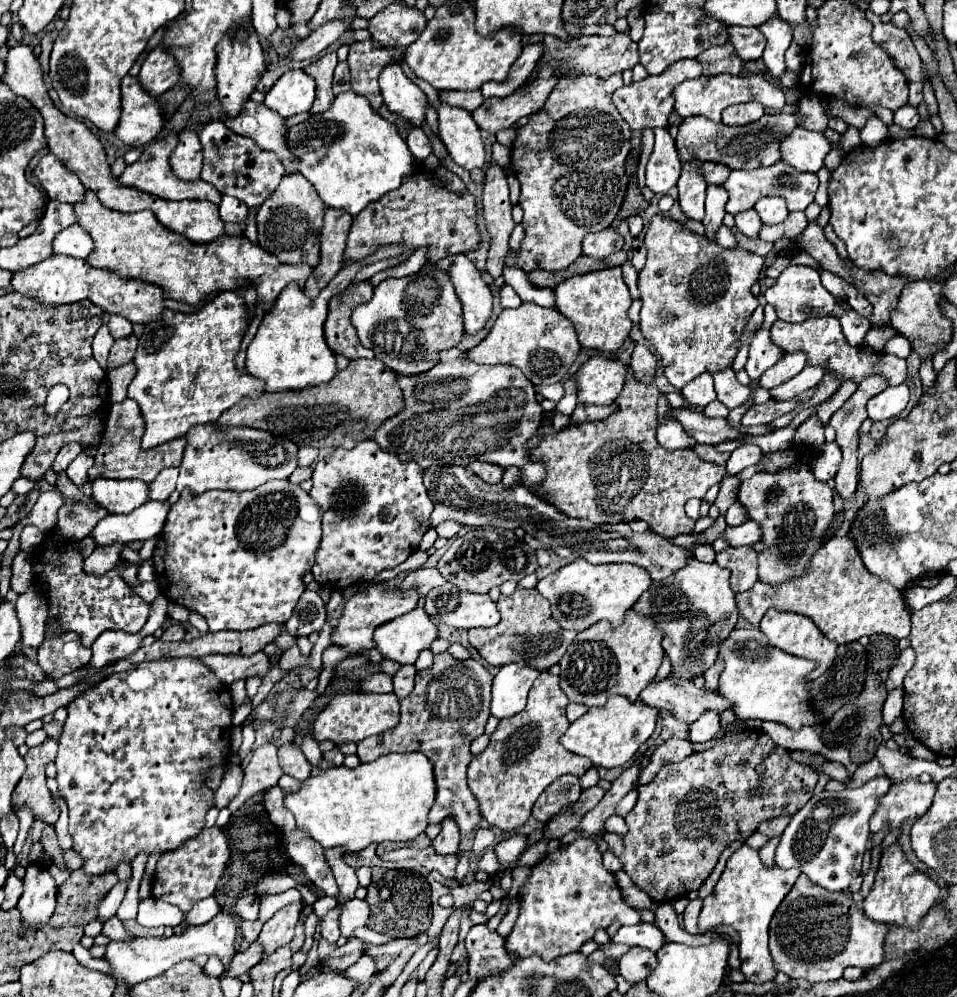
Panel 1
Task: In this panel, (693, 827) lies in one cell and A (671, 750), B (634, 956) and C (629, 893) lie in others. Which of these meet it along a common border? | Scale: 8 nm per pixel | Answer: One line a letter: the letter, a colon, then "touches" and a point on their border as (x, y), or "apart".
A: touches (662, 766)
B: apart
C: touches (646, 893)

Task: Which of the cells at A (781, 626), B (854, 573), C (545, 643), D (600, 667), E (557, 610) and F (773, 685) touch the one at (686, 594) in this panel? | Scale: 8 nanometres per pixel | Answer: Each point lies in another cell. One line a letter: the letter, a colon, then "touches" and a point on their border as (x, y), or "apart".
A: apart
B: touches (736, 605)
C: apart
D: touches (655, 626)
E: touches (640, 594)
F: touches (722, 639)

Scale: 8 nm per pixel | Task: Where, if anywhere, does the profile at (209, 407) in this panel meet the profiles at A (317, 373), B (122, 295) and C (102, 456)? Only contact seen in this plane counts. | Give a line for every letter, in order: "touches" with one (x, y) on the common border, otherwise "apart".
A: touches (259, 378)
B: touches (158, 319)
C: touches (143, 428)

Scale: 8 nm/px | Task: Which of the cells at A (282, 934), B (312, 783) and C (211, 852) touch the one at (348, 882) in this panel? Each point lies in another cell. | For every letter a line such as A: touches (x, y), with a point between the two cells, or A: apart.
A: apart
B: touches (334, 848)
C: apart

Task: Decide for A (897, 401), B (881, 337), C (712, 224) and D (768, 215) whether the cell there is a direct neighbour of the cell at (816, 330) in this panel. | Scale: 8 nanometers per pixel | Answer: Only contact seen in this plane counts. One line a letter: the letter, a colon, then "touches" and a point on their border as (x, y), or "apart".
A: touches (895, 385)
B: touches (872, 347)
C: apart
D: apart

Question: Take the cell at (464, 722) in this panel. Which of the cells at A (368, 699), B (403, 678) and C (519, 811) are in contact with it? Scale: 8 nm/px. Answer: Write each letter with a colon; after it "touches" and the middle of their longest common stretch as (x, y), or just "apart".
A: touches (386, 730)
B: touches (412, 688)
C: touches (470, 788)

